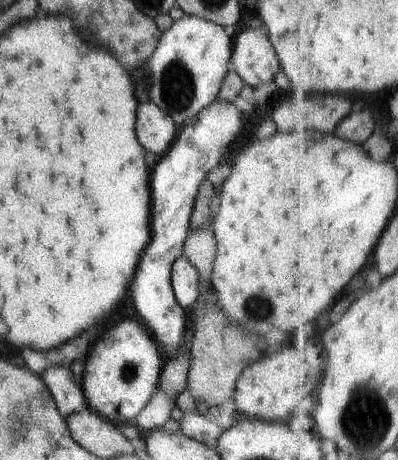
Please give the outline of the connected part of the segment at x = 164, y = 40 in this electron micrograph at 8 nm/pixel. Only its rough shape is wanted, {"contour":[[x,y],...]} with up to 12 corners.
{"contour":[[173,21],[148,60],[149,100],[177,126],[218,98],[233,37]]}

